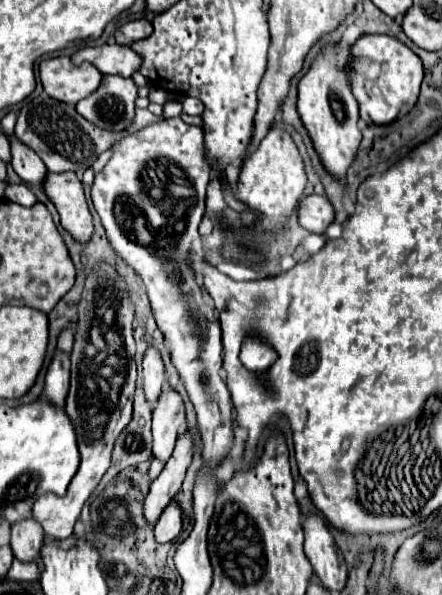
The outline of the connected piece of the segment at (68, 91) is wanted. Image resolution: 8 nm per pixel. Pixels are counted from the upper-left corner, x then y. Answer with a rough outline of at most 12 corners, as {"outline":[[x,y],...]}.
{"outline":[[67,55],[43,59],[45,93],[79,103],[103,77],[91,63]]}

